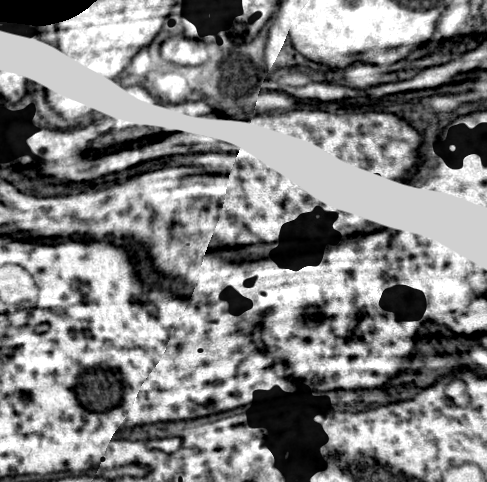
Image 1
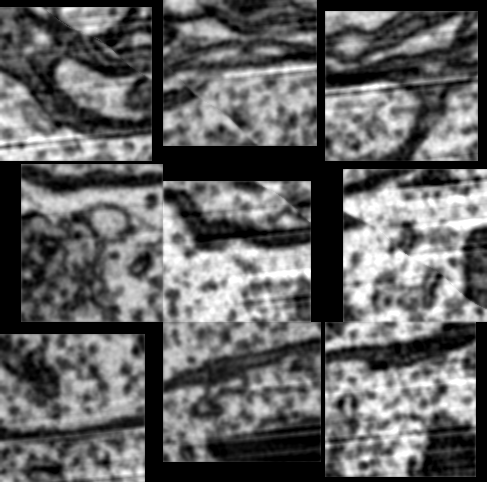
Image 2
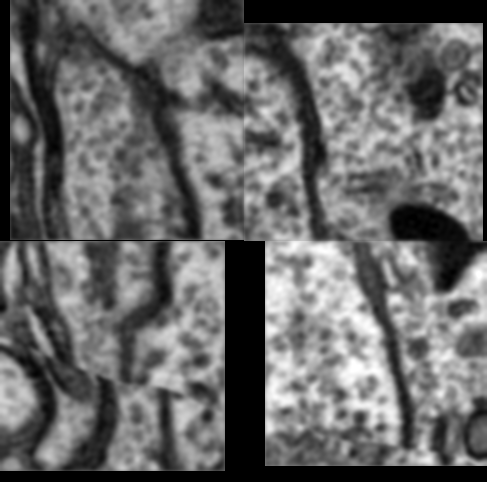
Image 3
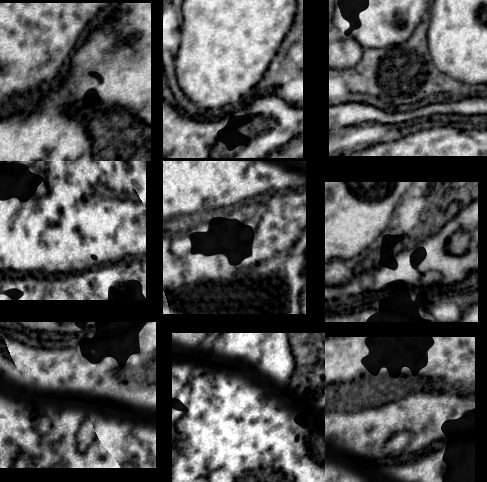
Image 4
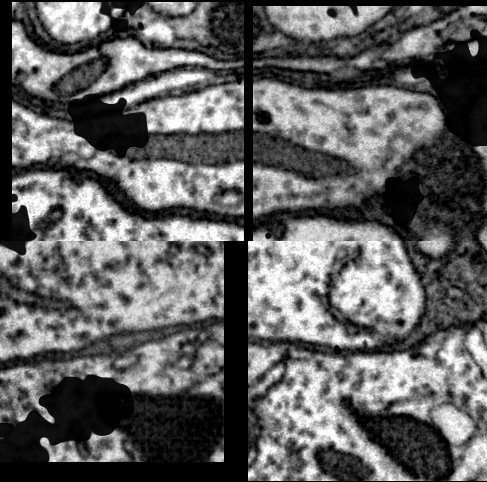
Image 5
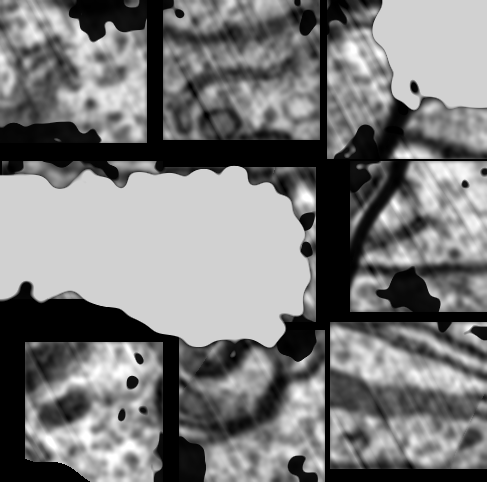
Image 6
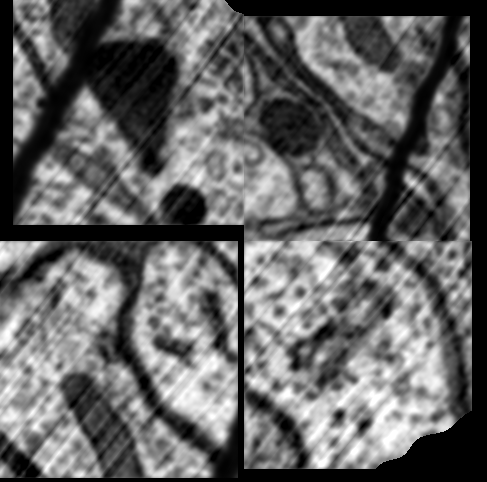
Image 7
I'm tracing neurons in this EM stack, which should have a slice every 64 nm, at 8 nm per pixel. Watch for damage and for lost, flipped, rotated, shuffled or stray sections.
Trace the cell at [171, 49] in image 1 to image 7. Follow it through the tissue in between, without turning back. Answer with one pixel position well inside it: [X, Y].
[316, 191]

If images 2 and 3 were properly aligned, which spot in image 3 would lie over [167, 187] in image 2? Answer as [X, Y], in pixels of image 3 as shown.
[111, 333]

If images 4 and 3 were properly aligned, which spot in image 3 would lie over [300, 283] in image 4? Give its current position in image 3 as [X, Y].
[397, 194]

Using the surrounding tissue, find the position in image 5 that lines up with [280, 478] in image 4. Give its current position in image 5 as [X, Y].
[367, 467]

